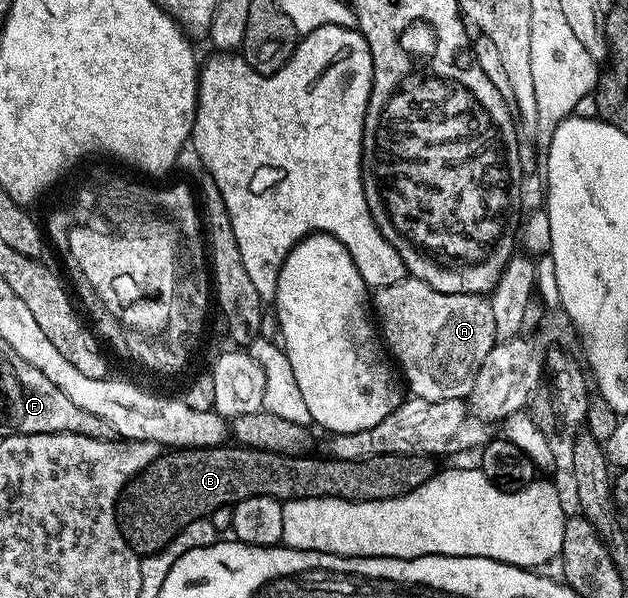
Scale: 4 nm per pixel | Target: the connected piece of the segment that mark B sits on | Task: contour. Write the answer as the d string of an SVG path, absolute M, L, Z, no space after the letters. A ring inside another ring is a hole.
M244 447L229 448L178 449L176 451L166 452L166 457L165 454L158 456L157 460L151 462L142 473L137 474L126 485L125 492L122 493L119 502L117 520L121 526L121 533L124 535L125 541L138 555L158 553L163 546L169 545L175 539L175 535L179 535L179 531L183 531L183 527L187 527L187 523L208 518L215 509L237 507L242 503L252 502L254 499L272 499L282 503L291 503L295 499L315 499L316 497L330 497L331 499L343 499L344 501L382 501L383 499L395 499L396 497L402 497L405 493L414 493L420 485L430 481L434 473L438 472L439 469L438 462L434 458L420 457L419 455L375 455L371 459L335 459L328 455L322 455L322 457L311 457L312 455L285 456L283 454L259 451L258 449L247 449Z

